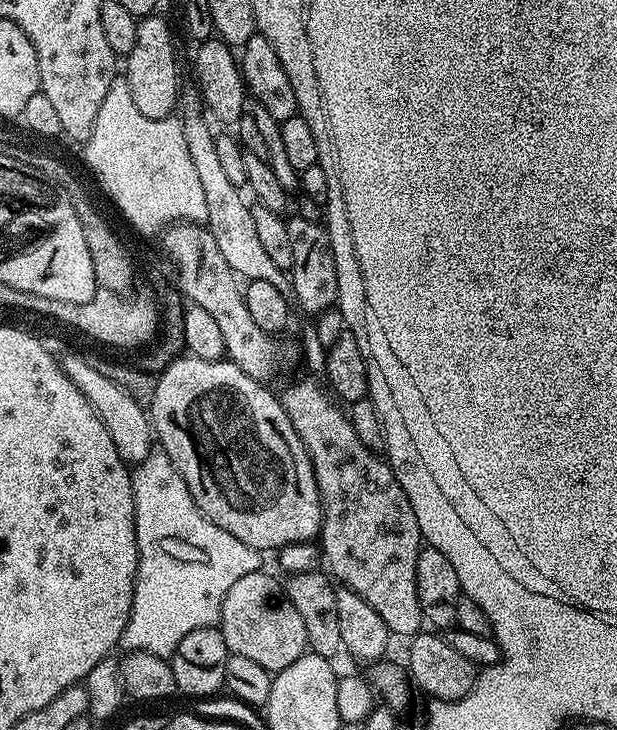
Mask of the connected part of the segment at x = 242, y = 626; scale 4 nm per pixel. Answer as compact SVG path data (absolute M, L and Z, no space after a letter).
M251 572L230 586L222 602L218 627L231 655L250 658L267 672L275 674L286 670L290 662L298 662L298 658L302 658L309 647L302 614L294 610L281 581L279 584L266 572Z

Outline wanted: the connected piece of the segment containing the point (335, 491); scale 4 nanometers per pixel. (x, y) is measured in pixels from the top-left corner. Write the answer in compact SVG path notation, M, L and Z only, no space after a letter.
M307 379L294 381L284 393L279 393L278 399L298 438L306 446L310 462L314 466L324 515L318 537L323 563L343 587L354 590L354 594L366 598L366 602L374 606L393 637L411 638L426 624L422 606L418 602L416 585L416 567L422 541L418 518L414 518L414 506L410 506L410 498L406 498L406 490L402 490L387 459L379 451L368 448L362 438L358 438L349 413L323 387L320 389L315 379Z

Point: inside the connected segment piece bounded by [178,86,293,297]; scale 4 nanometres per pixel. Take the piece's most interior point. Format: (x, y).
(230, 222)

